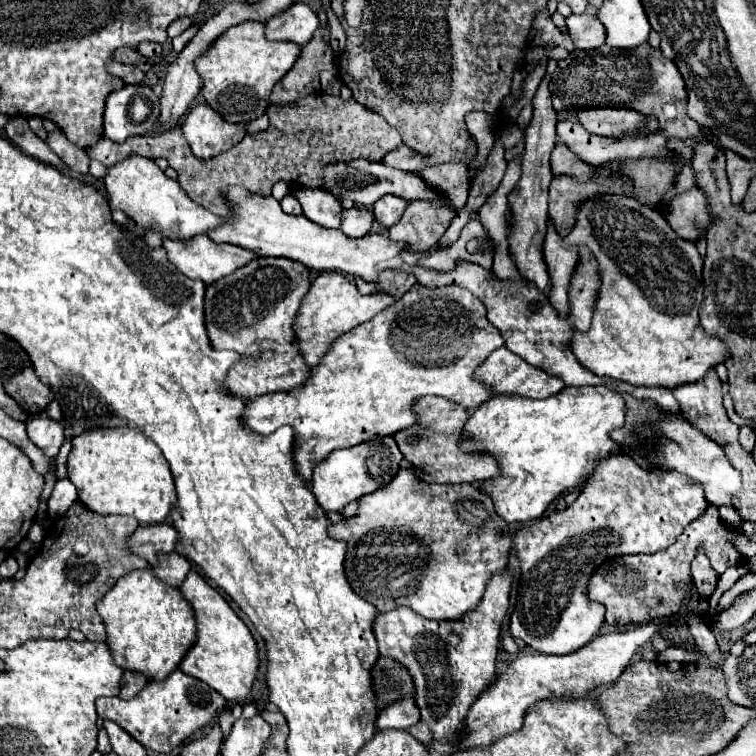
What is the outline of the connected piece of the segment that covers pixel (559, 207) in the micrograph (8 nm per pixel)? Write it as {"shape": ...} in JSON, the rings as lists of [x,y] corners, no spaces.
{"shape":[[[603,168],[601,170],[603,178],[599,182],[589,182],[589,184],[577,184],[569,176],[553,176],[551,186],[549,186],[549,216],[559,236],[565,236],[571,230],[579,200],[585,200],[587,196],[593,196],[595,192],[619,192],[621,194],[619,182],[609,180],[607,172],[609,170]]]}

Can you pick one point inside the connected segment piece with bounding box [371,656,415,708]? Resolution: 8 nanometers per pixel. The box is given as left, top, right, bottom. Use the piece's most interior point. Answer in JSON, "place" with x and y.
{"place":[391,681]}

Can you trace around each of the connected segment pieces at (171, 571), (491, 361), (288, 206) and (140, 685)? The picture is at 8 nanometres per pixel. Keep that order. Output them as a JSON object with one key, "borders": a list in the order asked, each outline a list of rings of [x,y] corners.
{"borders":[[[[173,552],[171,556],[167,556],[167,560],[163,560],[163,564],[155,566],[155,576],[159,576],[169,586],[181,586],[189,570],[191,570],[191,562],[185,556]]],[[[507,348],[495,350],[479,366],[479,372],[475,376],[479,380],[491,384],[495,394],[519,394],[519,396],[527,396],[527,398],[547,398],[565,388],[565,382],[559,376],[551,376],[545,370],[530,365],[519,356],[513,356],[513,352],[509,352]]],[[[287,194],[283,200],[281,200],[281,208],[283,208],[283,212],[285,214],[290,214],[293,216],[303,214],[301,205],[295,196],[291,196],[291,194]]],[[[125,672],[123,674],[123,690],[119,692],[119,698],[131,700],[135,694],[139,694],[145,688],[147,682],[149,680],[139,672]]]]}

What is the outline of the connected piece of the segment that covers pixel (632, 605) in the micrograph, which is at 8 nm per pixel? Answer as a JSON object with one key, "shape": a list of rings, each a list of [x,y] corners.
{"shape":[[[709,506],[707,512],[691,522],[679,540],[669,546],[667,550],[659,550],[655,554],[633,554],[633,556],[619,556],[591,578],[589,584],[589,598],[595,602],[605,604],[605,622],[611,626],[623,626],[623,624],[643,624],[653,618],[663,618],[663,616],[673,616],[679,612],[683,602],[691,598],[701,598],[699,594],[693,596],[691,592],[691,560],[697,556],[697,550],[703,548],[705,556],[711,560],[711,568],[717,574],[723,574],[727,568],[745,562],[747,558],[735,550],[733,544],[733,534],[731,530],[719,516],[719,508]]]}

